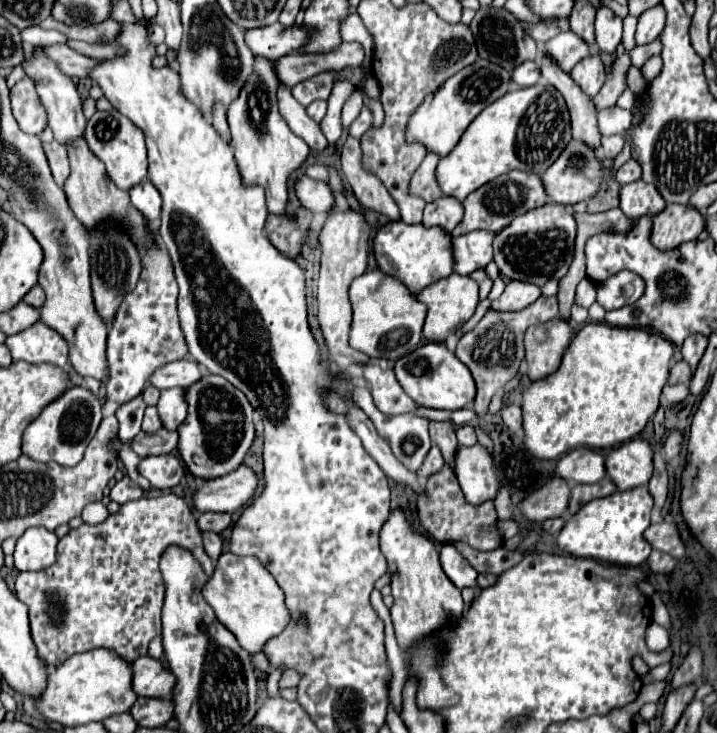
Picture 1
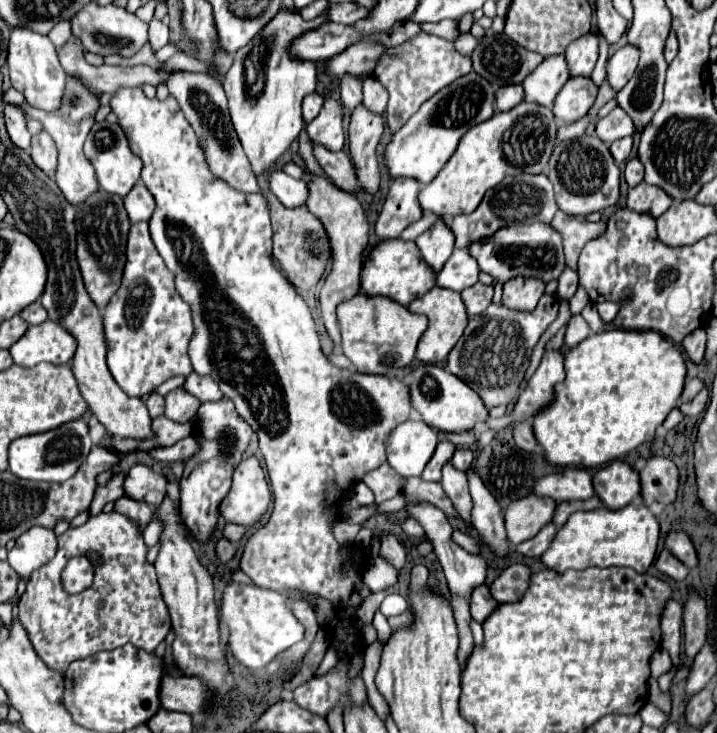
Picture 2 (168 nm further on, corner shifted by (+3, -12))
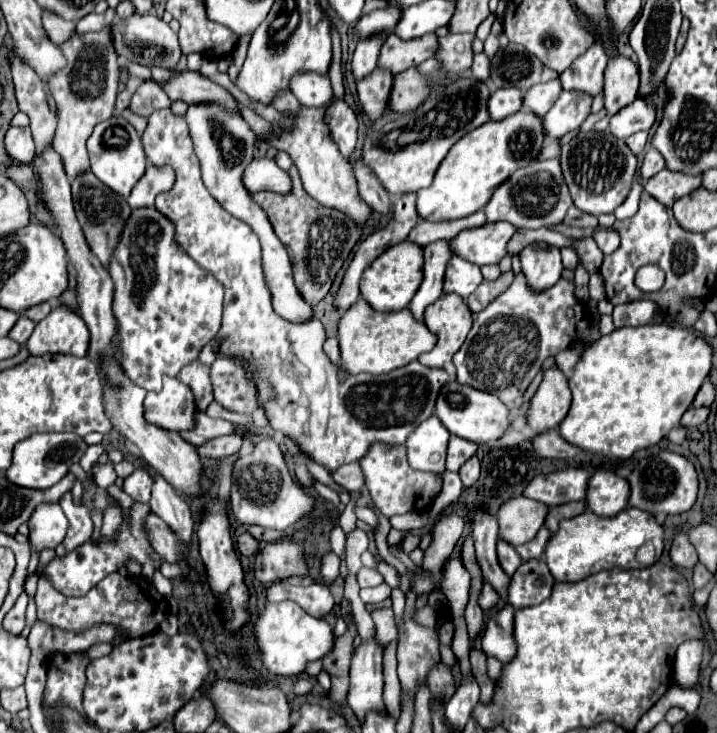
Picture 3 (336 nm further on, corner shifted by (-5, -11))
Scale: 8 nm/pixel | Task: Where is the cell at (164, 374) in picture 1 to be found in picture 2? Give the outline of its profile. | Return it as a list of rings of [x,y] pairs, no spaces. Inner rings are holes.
[[[191,372],[185,382],[187,392],[191,392],[201,402],[217,402],[223,398],[223,392],[219,386],[215,386],[215,380],[211,376],[199,376],[197,372]]]

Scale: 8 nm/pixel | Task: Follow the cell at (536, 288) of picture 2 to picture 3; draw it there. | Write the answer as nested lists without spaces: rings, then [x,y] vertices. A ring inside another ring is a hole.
[[[527,247],[521,253],[521,271],[527,279],[527,285],[531,291],[539,293],[547,287],[553,287],[561,279],[561,255],[557,247],[549,247],[547,251],[541,251],[537,247]]]

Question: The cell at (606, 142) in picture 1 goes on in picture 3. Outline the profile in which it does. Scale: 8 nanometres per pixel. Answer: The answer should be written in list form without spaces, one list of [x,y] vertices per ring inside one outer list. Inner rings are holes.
[[[641,131],[641,133],[635,133],[635,135],[627,137],[625,143],[627,143],[627,147],[633,151],[633,155],[639,155],[639,153],[643,151],[645,143],[647,143],[647,137],[649,137],[647,131]]]

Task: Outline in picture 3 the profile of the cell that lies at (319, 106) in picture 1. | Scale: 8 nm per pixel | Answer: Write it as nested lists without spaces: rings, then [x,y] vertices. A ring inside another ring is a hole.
[[[303,73],[291,79],[291,93],[305,107],[325,107],[333,101],[333,89],[327,75]]]

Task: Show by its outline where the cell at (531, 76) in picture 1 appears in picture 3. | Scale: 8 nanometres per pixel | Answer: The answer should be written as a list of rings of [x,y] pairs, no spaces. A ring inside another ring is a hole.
[[[515,87],[497,89],[489,99],[489,113],[491,119],[495,121],[517,113],[521,107],[523,107],[523,91],[515,91]]]

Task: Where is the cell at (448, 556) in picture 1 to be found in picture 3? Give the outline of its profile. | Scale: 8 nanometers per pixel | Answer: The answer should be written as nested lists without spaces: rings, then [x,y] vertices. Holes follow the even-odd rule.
[[[511,605],[497,607],[485,617],[485,629],[481,635],[481,649],[487,655],[497,657],[501,663],[507,663],[515,655],[515,641],[513,641],[513,613]]]

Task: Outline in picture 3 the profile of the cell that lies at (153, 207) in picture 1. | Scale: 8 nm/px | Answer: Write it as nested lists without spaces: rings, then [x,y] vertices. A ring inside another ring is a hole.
[[[149,165],[145,175],[137,181],[137,185],[131,191],[131,197],[127,199],[127,203],[133,207],[153,207],[155,205],[155,197],[165,191],[171,189],[175,181],[175,173],[171,171],[171,167],[153,167]]]

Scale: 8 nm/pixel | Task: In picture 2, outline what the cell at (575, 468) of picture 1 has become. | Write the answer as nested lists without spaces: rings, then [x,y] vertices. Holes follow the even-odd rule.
[[[569,466],[561,472],[539,478],[533,484],[533,494],[549,496],[555,502],[565,502],[565,500],[587,500],[595,492],[593,492],[591,474],[587,470]]]

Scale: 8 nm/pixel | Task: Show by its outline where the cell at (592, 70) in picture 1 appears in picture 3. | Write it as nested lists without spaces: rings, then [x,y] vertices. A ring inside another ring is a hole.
[[[563,91],[551,111],[543,117],[543,125],[549,137],[563,137],[569,131],[581,127],[591,113],[591,95],[579,95],[579,91]]]

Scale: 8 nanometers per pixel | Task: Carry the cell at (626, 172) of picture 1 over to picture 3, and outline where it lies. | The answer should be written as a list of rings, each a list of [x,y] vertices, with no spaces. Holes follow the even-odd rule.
[[[649,149],[647,155],[645,155],[645,159],[643,159],[643,165],[641,165],[641,179],[643,179],[643,181],[651,179],[651,177],[653,177],[655,173],[659,173],[663,167],[665,167],[665,161],[663,161],[661,153],[655,151],[655,149]]]

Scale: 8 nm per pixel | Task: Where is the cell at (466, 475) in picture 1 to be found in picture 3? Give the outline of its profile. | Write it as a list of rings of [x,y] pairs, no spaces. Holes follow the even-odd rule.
[[[497,539],[497,555],[499,555],[499,563],[501,563],[501,567],[503,567],[503,571],[505,573],[515,573],[515,569],[519,567],[519,563],[521,563],[521,557],[517,555],[517,551],[515,551],[515,547],[511,547],[507,541],[503,541],[503,539]]]

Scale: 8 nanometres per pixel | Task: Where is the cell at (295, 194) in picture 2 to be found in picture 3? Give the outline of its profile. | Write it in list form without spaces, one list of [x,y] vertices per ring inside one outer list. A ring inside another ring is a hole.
[[[255,159],[247,167],[243,181],[251,193],[275,191],[283,195],[291,191],[291,177],[287,175],[287,171],[283,171],[275,161],[269,159]]]

